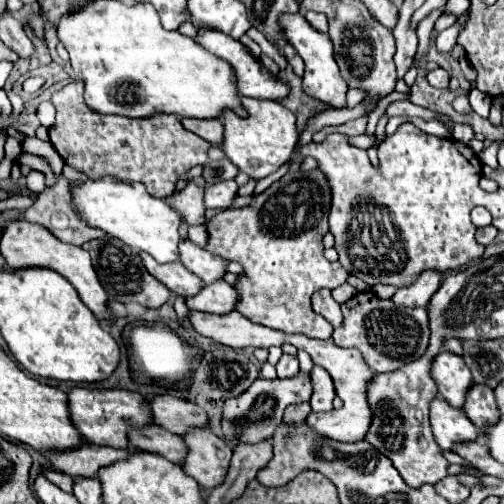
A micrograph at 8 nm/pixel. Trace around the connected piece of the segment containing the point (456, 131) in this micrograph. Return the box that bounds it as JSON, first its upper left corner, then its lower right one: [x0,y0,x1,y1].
[452,123,474,143]

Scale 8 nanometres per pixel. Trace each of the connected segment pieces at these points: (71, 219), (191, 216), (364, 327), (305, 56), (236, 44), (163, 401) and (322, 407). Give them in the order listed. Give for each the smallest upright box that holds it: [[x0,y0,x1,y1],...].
[[24,173,106,245],[164,183,204,225],[334,291,430,373],[280,13,346,107],[196,27,288,99],[148,395,208,435],[310,367,336,413]]

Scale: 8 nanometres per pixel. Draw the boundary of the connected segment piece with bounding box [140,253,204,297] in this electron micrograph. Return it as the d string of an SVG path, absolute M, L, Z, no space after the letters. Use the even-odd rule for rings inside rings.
M140 253L140 259L144 263L144 267L148 267L148 273L152 277L156 277L162 285L166 285L172 293L180 295L180 297L190 297L196 295L200 291L200 287L204 285L194 273L190 273L180 261L176 263L166 263L160 265L156 263L156 259L152 259L148 253Z

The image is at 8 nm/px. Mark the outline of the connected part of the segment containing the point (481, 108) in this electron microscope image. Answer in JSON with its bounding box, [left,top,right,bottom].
[470,89,490,117]

